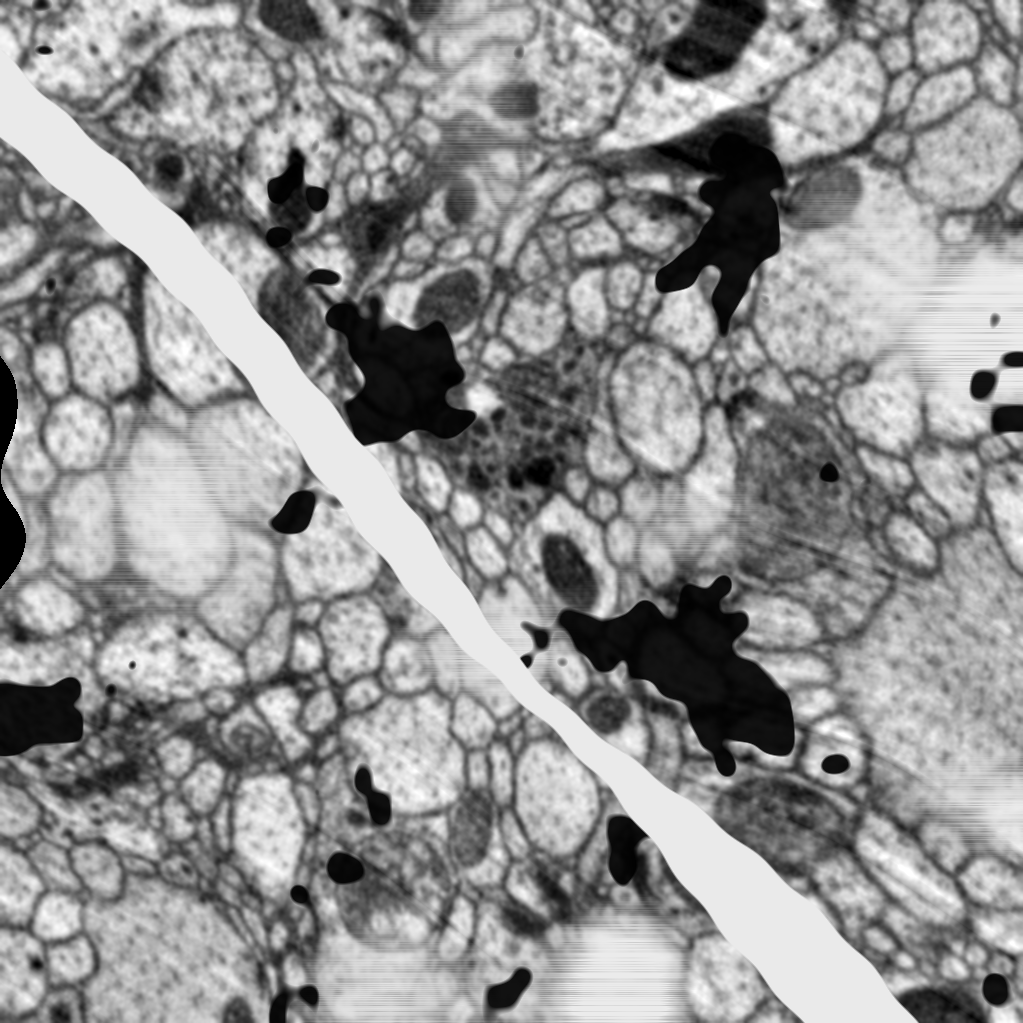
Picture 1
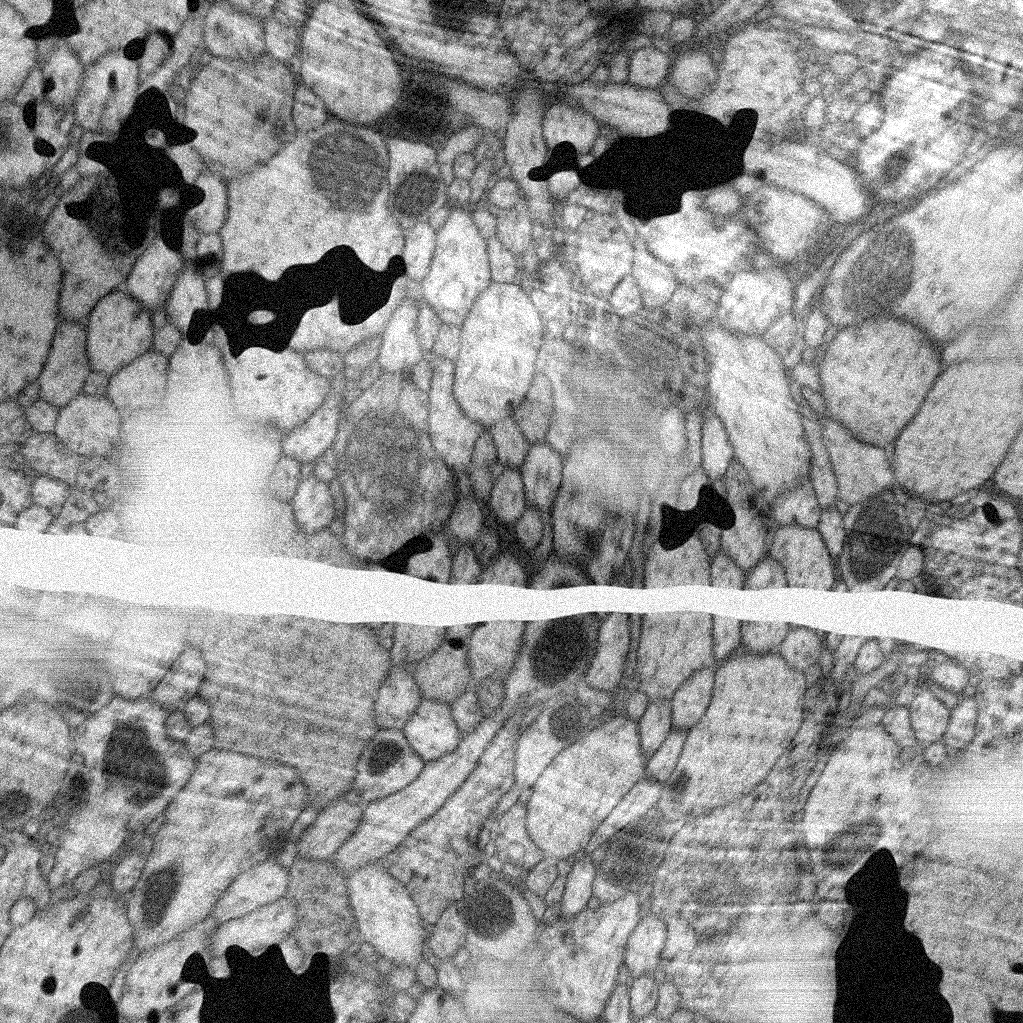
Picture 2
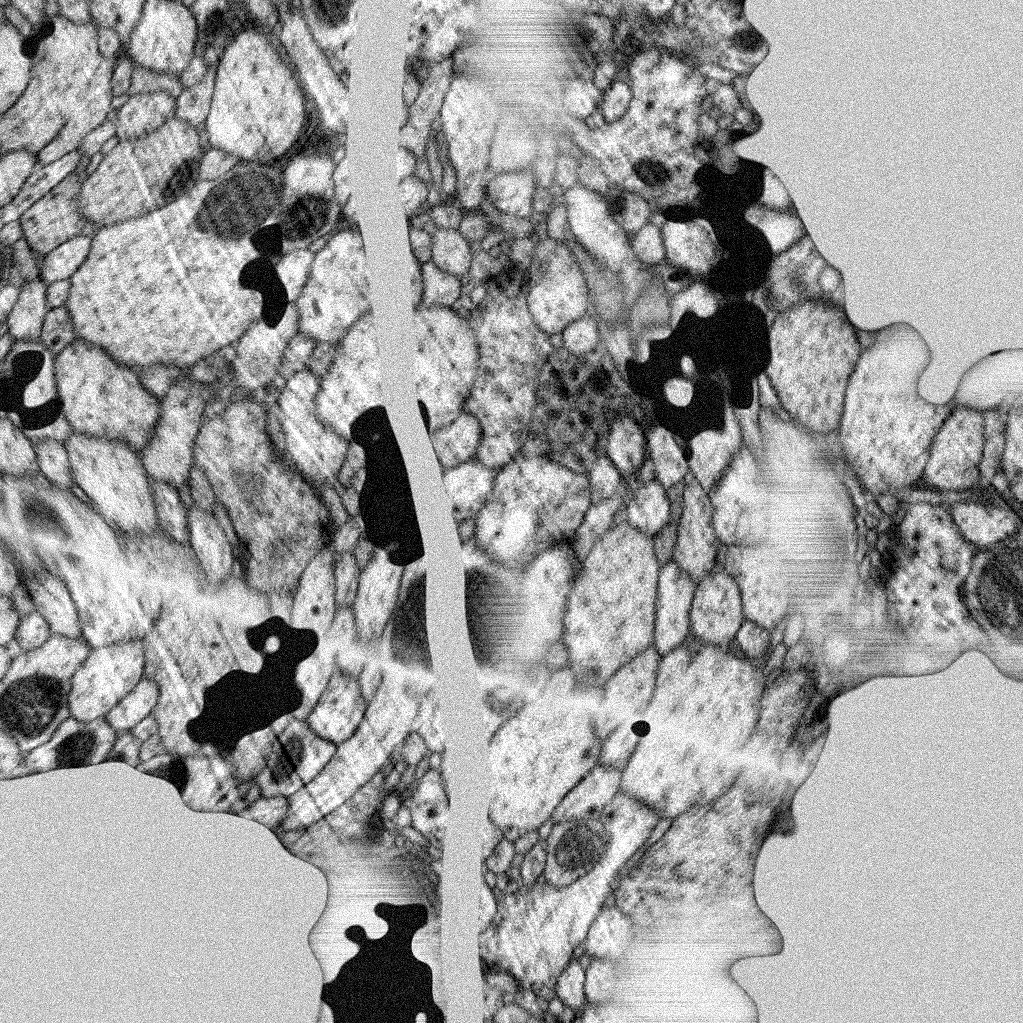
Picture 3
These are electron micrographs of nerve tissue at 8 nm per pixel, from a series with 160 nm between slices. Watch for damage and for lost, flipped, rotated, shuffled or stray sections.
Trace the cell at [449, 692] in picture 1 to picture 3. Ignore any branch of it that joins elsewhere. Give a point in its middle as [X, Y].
[675, 590]

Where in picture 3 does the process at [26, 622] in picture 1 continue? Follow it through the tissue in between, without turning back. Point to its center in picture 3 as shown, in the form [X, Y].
[981, 524]

